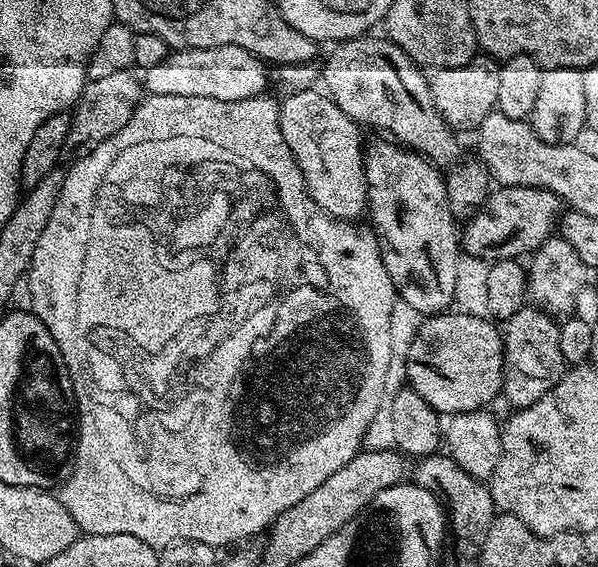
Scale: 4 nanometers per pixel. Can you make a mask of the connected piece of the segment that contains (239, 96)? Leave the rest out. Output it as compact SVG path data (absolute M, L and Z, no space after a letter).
M235 46L192 48L170 53L156 68L144 71L144 86L160 96L208 96L208 100L248 100L267 93L267 63L252 52Z

